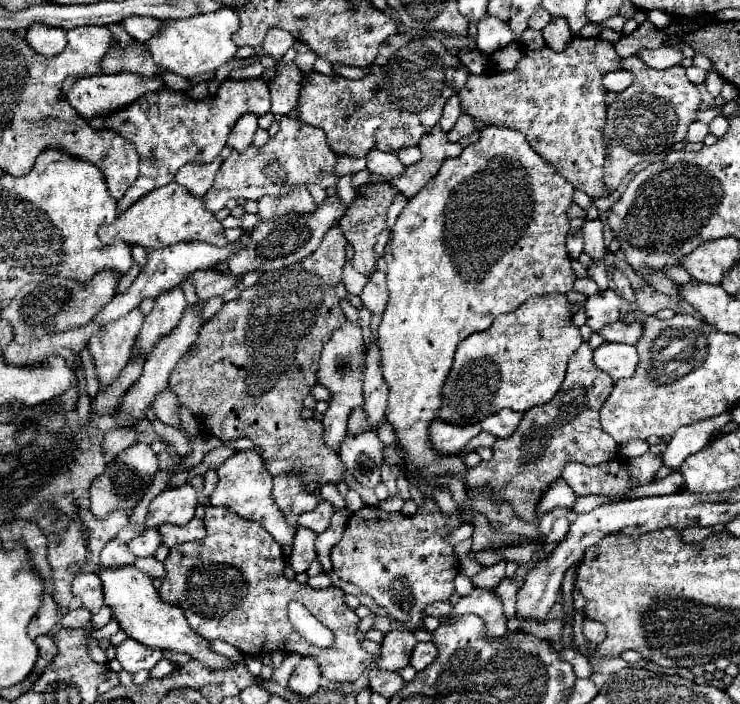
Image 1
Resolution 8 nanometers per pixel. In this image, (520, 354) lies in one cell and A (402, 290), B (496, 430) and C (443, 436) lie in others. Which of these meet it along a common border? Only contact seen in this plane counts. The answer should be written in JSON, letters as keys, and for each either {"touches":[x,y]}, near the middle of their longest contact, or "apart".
{"A":{"touches":[482,331]},"B":{"touches":[499,411]},"C":{"touches":[455,424]}}

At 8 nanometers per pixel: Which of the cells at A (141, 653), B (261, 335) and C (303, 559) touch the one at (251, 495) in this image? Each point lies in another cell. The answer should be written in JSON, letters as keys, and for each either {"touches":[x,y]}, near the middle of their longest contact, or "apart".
{"A":"apart","B":{"touches":[265,466]},"C":{"touches":[294,536]}}

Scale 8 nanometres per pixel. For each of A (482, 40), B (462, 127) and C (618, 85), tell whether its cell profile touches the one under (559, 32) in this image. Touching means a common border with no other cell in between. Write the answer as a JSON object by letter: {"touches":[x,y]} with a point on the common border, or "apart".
{"A":"apart","B":"apart","C":"apart"}

